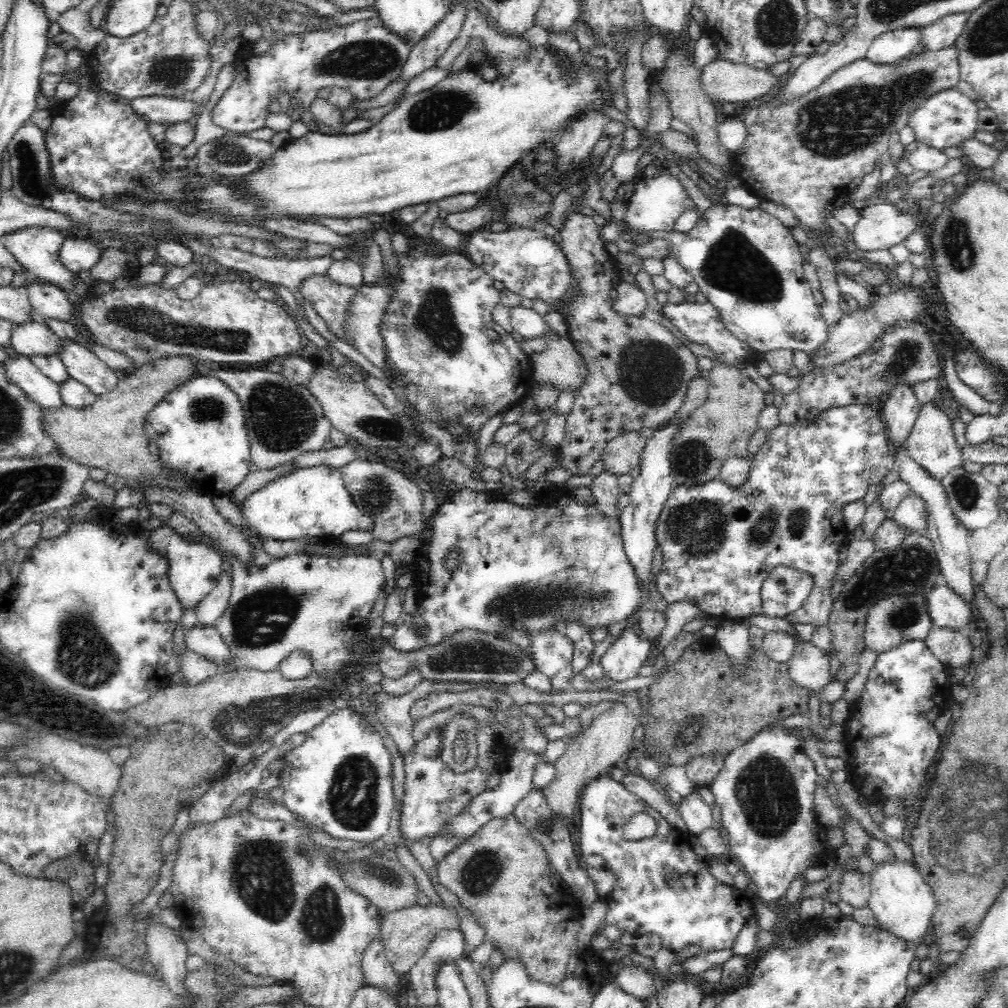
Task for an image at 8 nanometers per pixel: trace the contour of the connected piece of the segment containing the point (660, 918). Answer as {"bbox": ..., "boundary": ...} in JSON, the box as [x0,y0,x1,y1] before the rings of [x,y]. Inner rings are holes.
{"bbox":[578,772,755,953],"boundary":[[[609,772],[598,774],[594,780],[590,780],[581,789],[578,800],[580,810],[580,850],[583,859],[589,856],[600,856],[604,859],[605,869],[612,872],[615,884],[610,894],[610,900],[606,902],[608,912],[604,925],[616,925],[620,930],[628,932],[634,937],[641,937],[654,933],[661,939],[662,946],[673,953],[681,952],[690,945],[695,945],[702,951],[711,952],[731,948],[734,938],[740,929],[753,915],[753,903],[755,898],[749,897],[746,892],[737,890],[732,885],[718,882],[709,872],[707,862],[700,856],[696,856],[690,850],[691,835],[687,832],[679,832],[676,828],[660,816],[656,810],[644,803],[638,796],[632,794],[624,785],[613,779]],[[646,812],[657,823],[656,833],[648,839],[630,841],[624,839],[624,826],[628,824],[630,817]],[[667,873],[678,874],[680,880],[669,886],[666,881]]]}

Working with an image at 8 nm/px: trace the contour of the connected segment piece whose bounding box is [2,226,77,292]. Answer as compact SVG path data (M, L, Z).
M36 226L22 228L19 231L10 232L2 237L7 250L9 250L23 268L29 272L32 279L42 279L61 288L64 292L73 292L77 287L74 284L76 273L68 270L68 268L59 261L60 248L62 248L63 242L66 240L66 236L64 236L61 231Z

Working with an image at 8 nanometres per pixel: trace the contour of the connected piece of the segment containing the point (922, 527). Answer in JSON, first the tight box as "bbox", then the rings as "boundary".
{"bbox":[892,492,928,536],"boundary":[[[911,492],[892,512],[897,525],[909,528],[912,533],[928,536],[926,534],[928,511],[923,498]]]}

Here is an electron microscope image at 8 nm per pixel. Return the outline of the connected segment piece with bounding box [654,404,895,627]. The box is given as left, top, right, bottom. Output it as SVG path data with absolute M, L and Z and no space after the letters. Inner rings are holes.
M850 404L840 408L830 408L820 414L818 422L804 422L804 424L780 425L768 434L766 444L760 448L760 452L756 454L756 460L752 464L750 476L746 480L746 484L740 488L731 488L725 484L720 477L707 481L699 486L676 486L670 492L670 496L666 500L660 514L658 514L657 524L654 530L656 546L660 547L660 552L664 556L664 572L672 574L678 582L658 582L656 588L662 594L664 600L668 603L692 603L696 605L706 616L710 618L719 618L726 621L742 621L750 619L754 616L762 615L763 602L761 599L762 583L768 575L778 565L784 567L792 567L802 572L809 572L814 579L813 589L810 590L809 598L805 600L804 606L792 616L789 616L790 622L804 622L812 624L815 627L829 625L829 617L833 607L830 599L830 588L835 579L836 568L838 568L838 550L847 542L849 532L846 530L846 525L842 520L842 509L849 503L862 500L868 488L872 485L880 483L880 481L892 470L895 462L888 448L886 441L886 433L884 432L884 424L882 416L873 407L860 404Z

